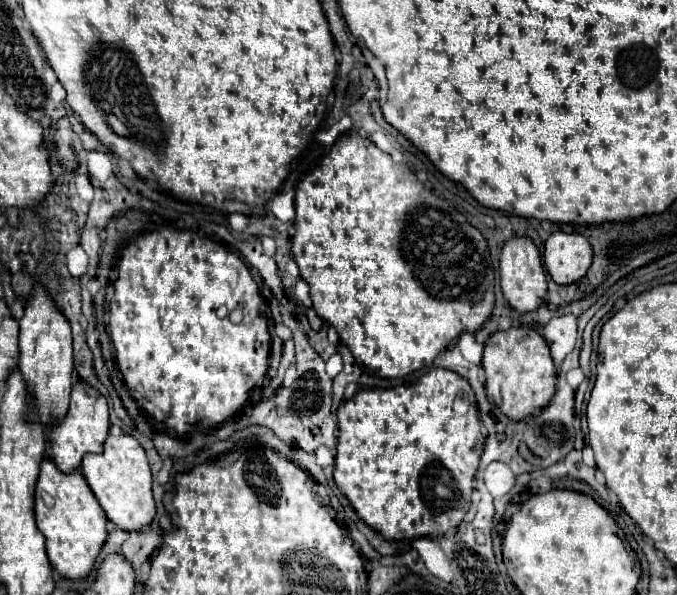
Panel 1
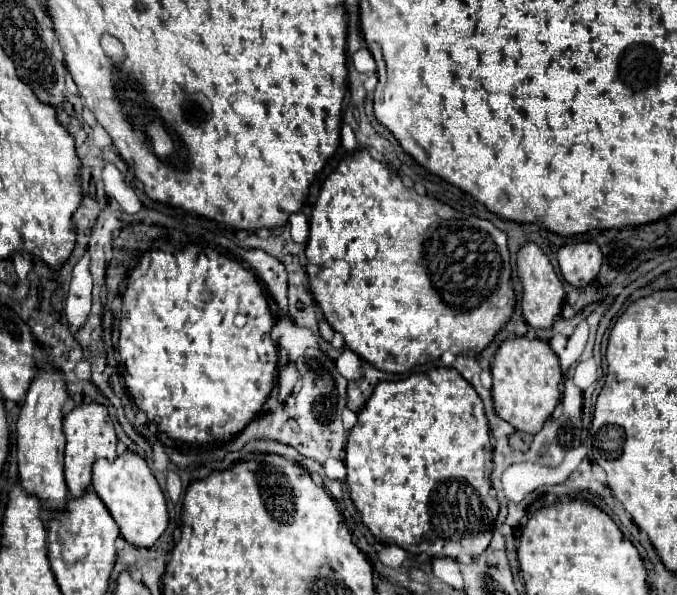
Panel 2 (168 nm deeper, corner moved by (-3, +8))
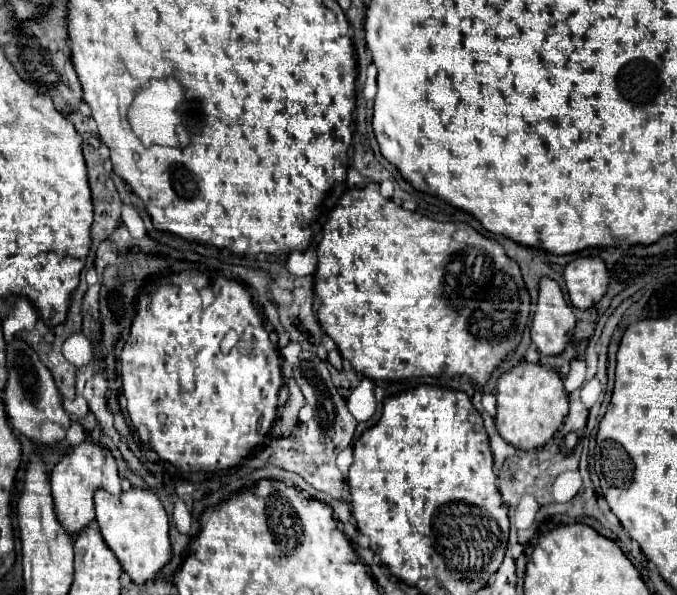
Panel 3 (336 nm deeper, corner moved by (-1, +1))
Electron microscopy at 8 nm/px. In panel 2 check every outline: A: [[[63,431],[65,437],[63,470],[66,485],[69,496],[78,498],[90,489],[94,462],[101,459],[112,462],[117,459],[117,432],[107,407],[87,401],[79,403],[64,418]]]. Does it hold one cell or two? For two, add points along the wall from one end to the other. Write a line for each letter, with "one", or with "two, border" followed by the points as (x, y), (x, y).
A: one

